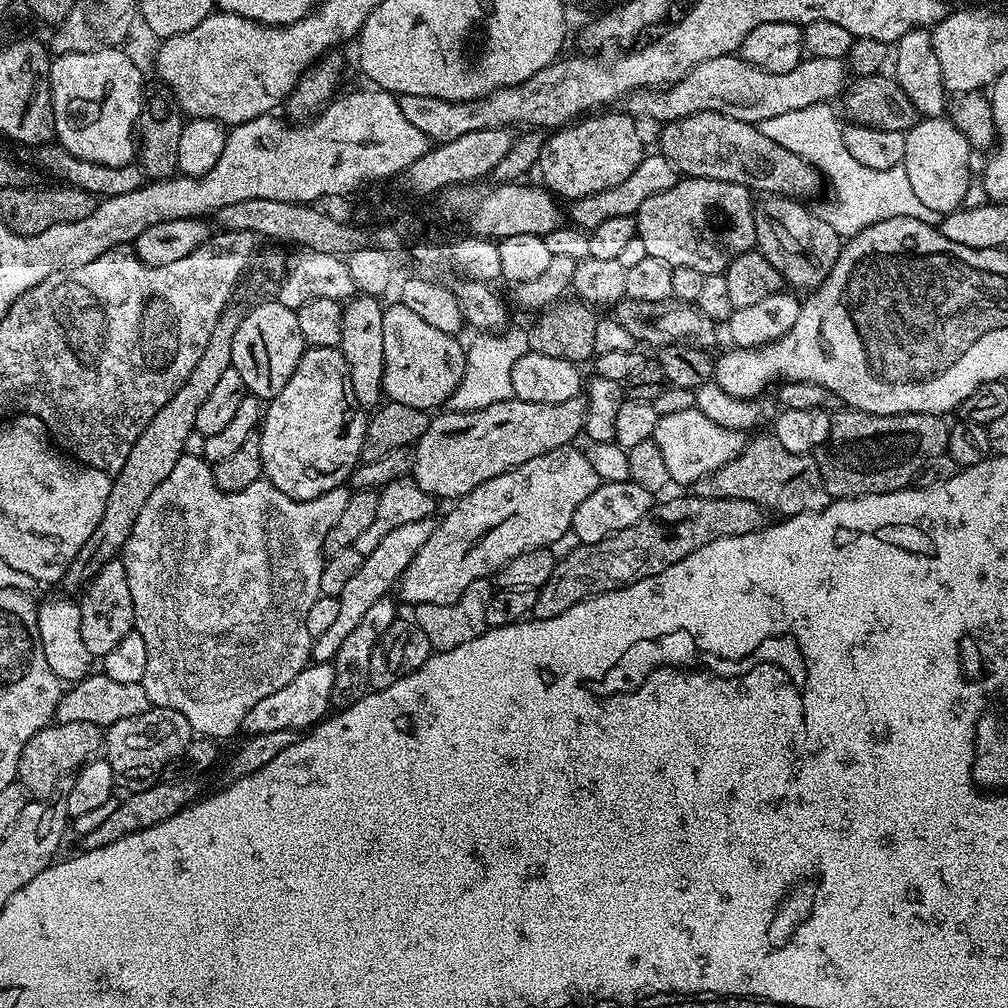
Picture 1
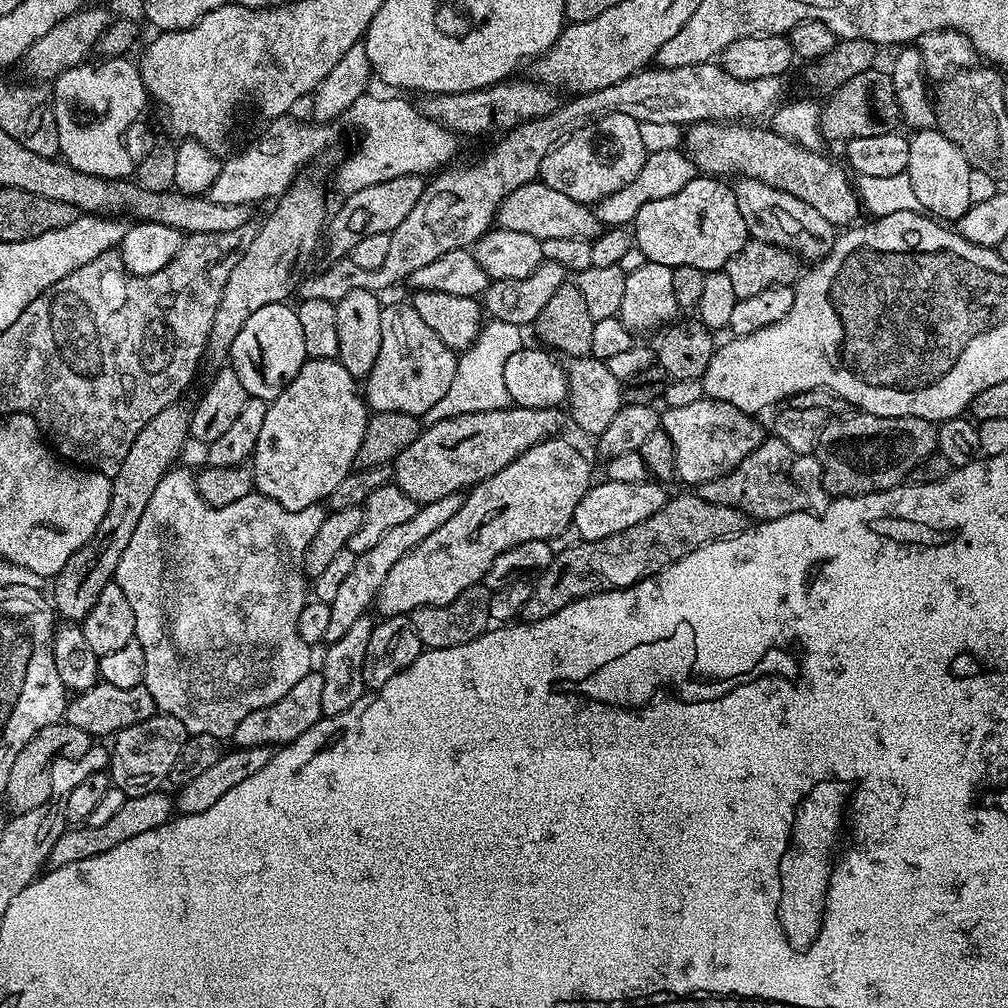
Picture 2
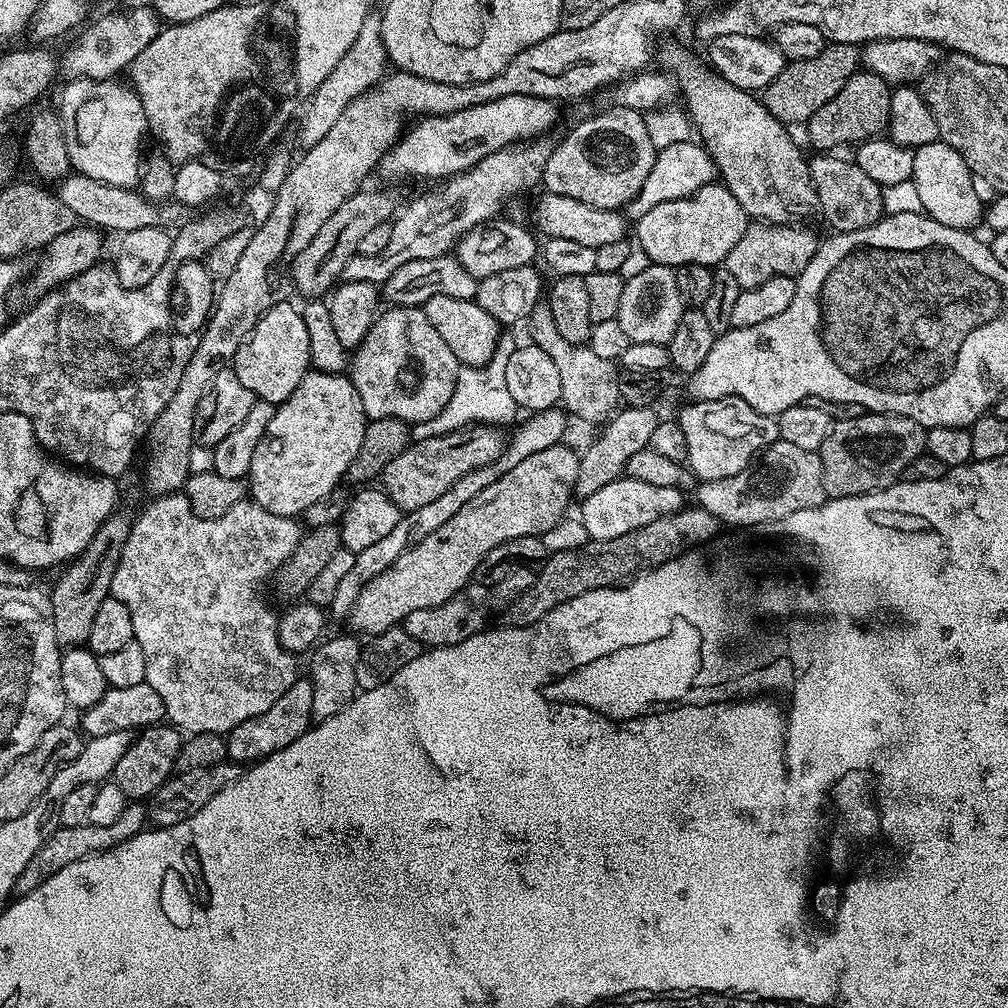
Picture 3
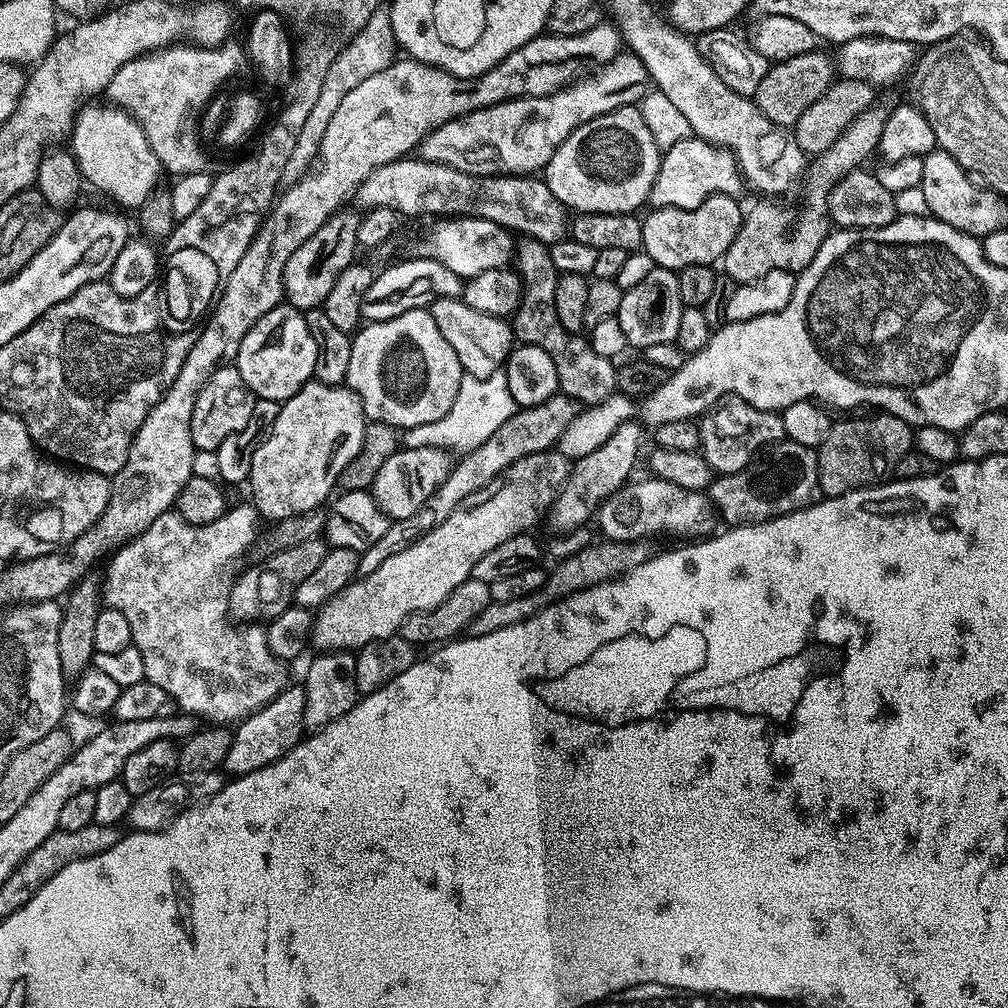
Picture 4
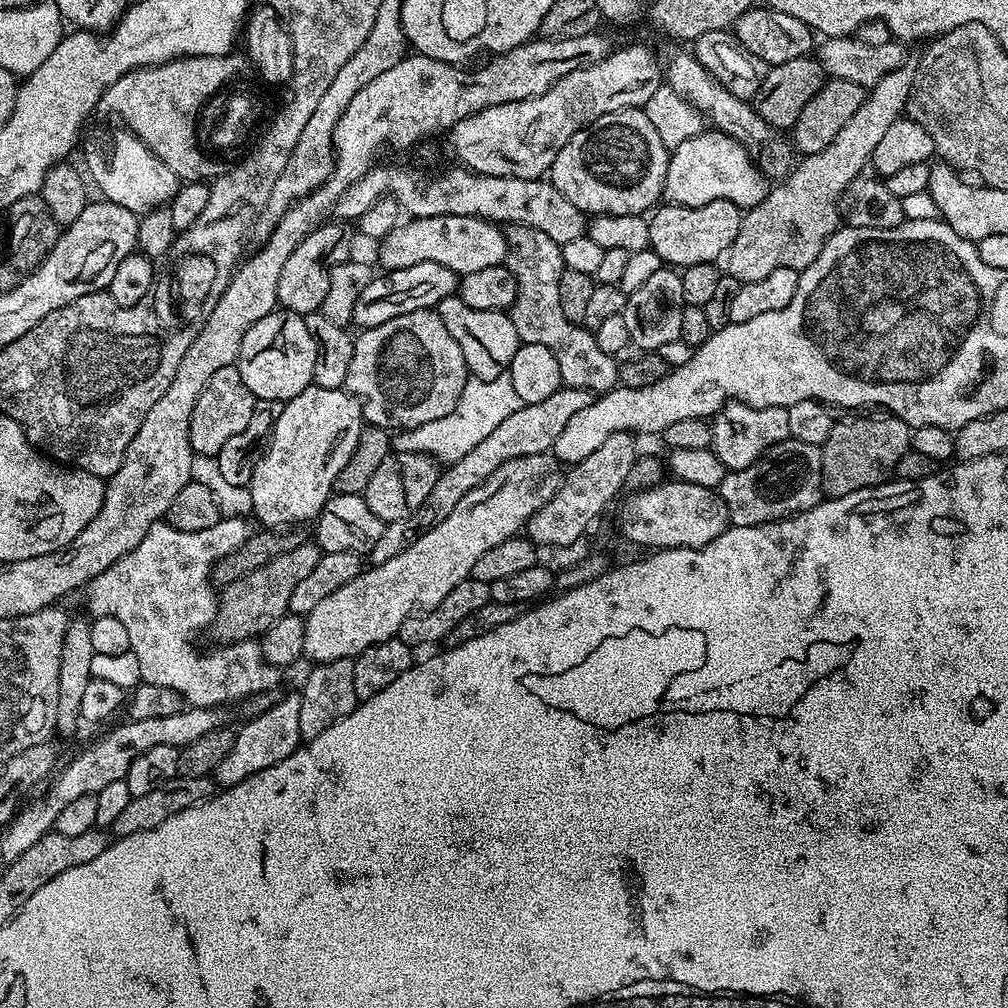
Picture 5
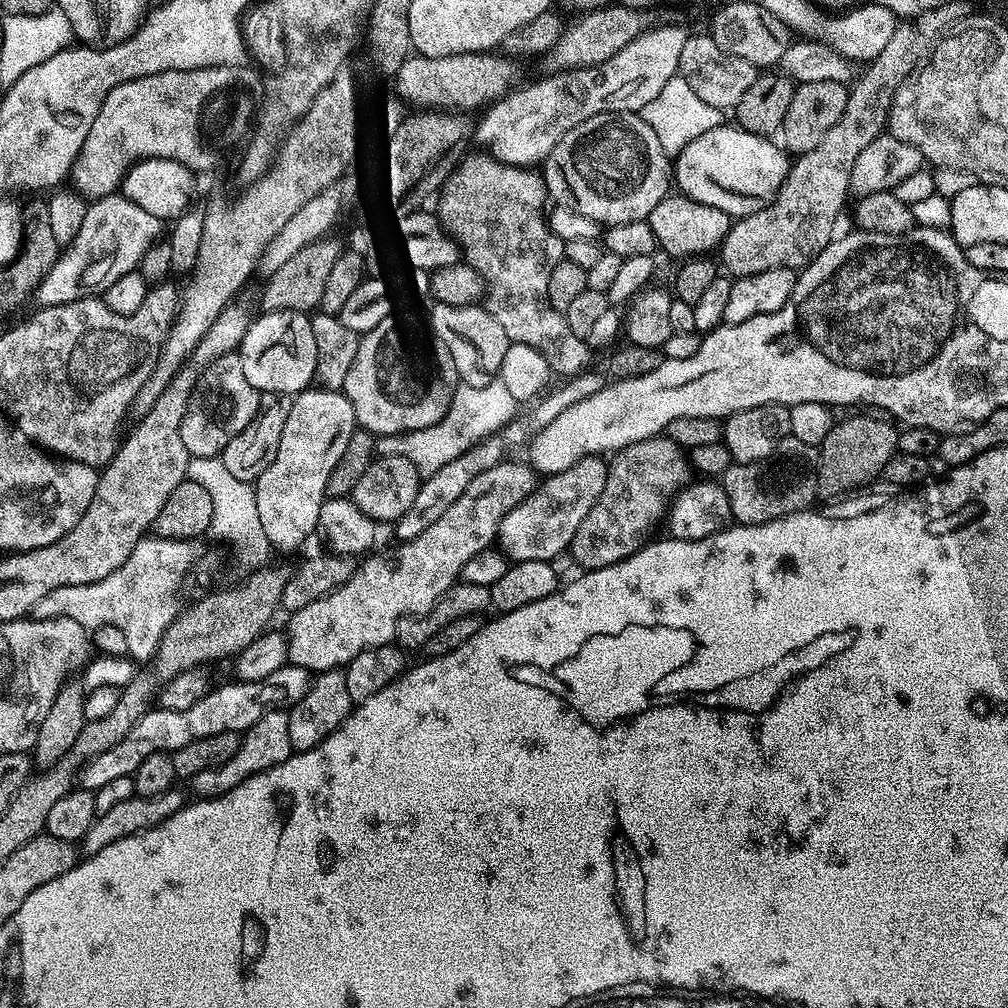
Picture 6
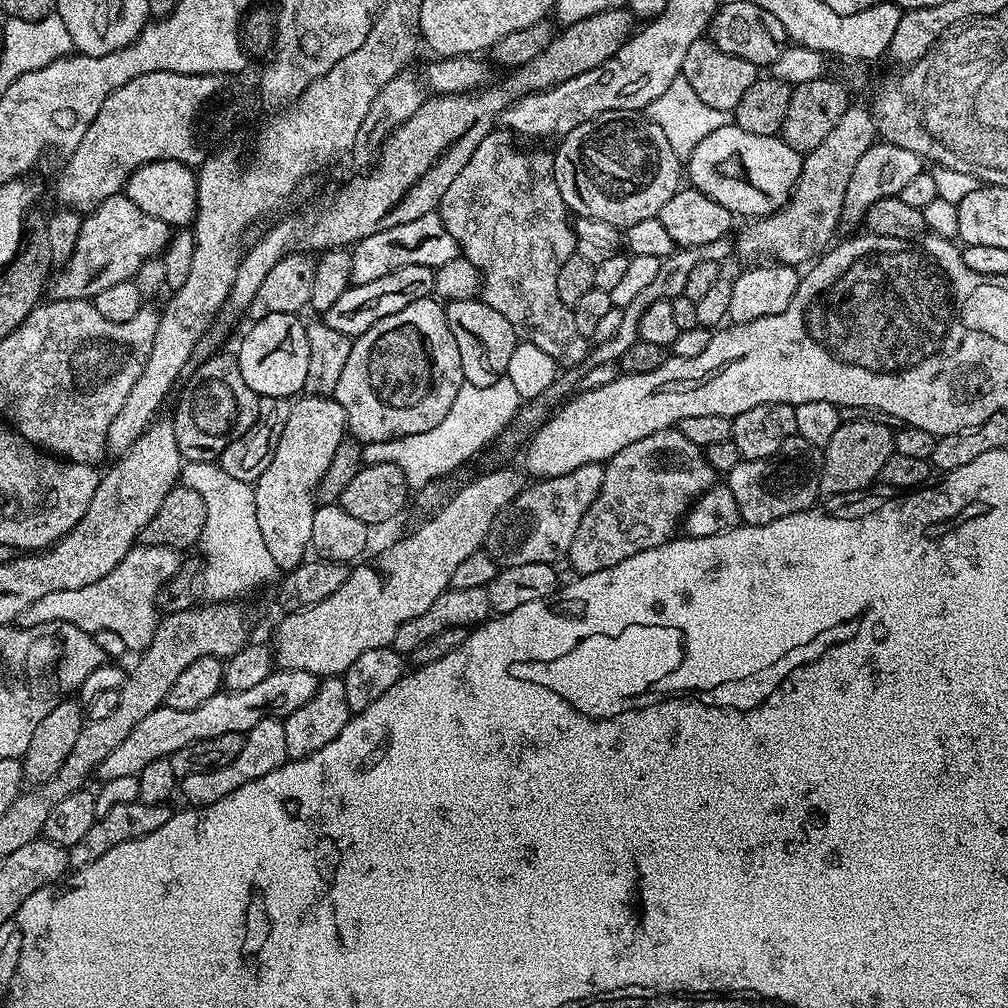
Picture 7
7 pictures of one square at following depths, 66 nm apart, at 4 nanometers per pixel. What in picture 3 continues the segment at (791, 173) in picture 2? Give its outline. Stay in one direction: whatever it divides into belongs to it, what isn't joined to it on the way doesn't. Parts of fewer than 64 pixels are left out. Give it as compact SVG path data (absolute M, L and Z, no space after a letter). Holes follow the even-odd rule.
M816 154L816 157L811 157L810 160L810 173L812 176L812 186L816 190L816 203L818 205L818 212L819 215L822 217L824 215L824 220L826 223L829 224L830 227L832 227L831 231L833 233L837 232L849 232L850 230L866 230L866 226L874 226L880 219L885 215L884 210L884 195L882 193L882 189L880 187L880 184L878 182L874 182L874 178L870 178L867 176L866 173L861 170L856 163L849 162L848 164L844 160L839 160L839 155L836 154Z

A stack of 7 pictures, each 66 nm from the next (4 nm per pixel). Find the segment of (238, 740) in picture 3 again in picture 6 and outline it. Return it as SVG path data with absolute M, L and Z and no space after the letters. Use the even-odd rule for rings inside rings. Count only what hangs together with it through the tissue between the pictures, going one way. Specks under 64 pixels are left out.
M284 710L261 711L258 722L254 722L254 726L250 726L247 732L241 735L238 754L234 754L234 758L230 758L230 762L222 762L222 766L211 768L210 770L202 770L202 774L192 777L190 786L193 786L198 792L196 794L202 798L221 796L230 790L234 790L234 786L246 782L246 778L286 762L286 758L290 758L293 751L294 749L290 742L288 712Z

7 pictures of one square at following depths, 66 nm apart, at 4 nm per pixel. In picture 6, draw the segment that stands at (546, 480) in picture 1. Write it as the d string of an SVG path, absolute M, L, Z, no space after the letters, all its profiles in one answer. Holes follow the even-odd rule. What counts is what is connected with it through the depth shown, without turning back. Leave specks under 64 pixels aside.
M505 458L498 466L490 466L490 470L486 470L486 474L478 474L478 478L474 478L474 482L466 486L462 498L458 498L458 502L454 502L454 506L450 506L450 510L446 510L446 514L442 514L442 518L438 518L434 526L426 526L426 530L422 530L418 538L401 543L396 546L400 548L394 549L393 552L384 552L381 556L369 555L357 567L350 582L318 598L318 602L310 602L310 606L302 606L302 610L291 613L289 620L292 621L289 622L288 628L286 627L291 663L302 666L313 674L331 668L343 669L355 656L362 654L362 650L393 643L396 639L398 618L425 616L438 602L438 598L442 598L442 594L446 594L446 590L450 590L450 586L460 580L460 571L464 569L466 562L470 562L474 554L497 543L500 524L508 513L513 512L536 491L537 469L533 468L531 463L521 460Z

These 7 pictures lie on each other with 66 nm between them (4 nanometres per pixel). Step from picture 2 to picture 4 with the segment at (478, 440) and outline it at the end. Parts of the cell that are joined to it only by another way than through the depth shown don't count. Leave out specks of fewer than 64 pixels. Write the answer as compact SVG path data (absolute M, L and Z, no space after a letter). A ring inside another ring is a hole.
M401 447L390 454L389 460L382 465L382 470L378 470L378 478L374 478L370 491L380 509L388 515L389 521L410 518L410 514L415 514L434 494L434 490L446 482L453 465L453 453L447 448Z

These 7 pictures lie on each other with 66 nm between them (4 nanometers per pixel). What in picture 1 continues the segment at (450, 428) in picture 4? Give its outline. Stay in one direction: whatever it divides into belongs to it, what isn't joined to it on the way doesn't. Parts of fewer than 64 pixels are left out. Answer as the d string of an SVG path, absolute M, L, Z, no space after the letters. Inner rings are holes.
M523 327L516 328L513 332L507 332L476 334L472 345L470 343L467 345L462 382L458 382L454 394L450 394L446 405L447 411L482 410L486 406L494 406L494 402L513 399L510 374L514 370L514 362L518 362L518 358L522 358L522 354L526 354L530 349L528 333Z

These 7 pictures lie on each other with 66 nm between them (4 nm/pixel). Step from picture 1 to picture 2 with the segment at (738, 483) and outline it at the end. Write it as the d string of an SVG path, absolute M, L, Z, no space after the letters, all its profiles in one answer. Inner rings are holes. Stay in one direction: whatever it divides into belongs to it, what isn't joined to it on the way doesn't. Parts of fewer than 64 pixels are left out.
M766 438L753 452L746 454L734 470L699 485L698 494L706 502L718 502L718 506L734 506L756 522L786 518L786 514L827 510L830 497L822 482L820 462L815 455L798 454L786 446L786 442Z

